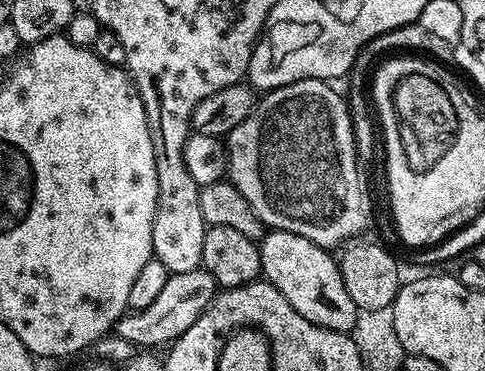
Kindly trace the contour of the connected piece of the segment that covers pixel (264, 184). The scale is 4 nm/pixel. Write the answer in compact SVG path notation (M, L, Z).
M304 79L298 83L276 87L274 91L264 92L256 100L253 112L243 121L239 121L239 125L235 125L235 129L231 129L231 133L227 137L228 182L233 183L235 189L239 189L239 193L243 193L243 197L247 197L247 205L251 205L251 209L260 217L262 224L275 231L299 233L299 237L307 237L307 241L326 249L334 249L333 247L337 246L340 248L342 245L356 240L360 236L357 234L365 227L365 210L369 211L371 207L370 200L365 200L365 187L361 184L360 169L362 170L362 168L359 166L357 158L356 137L353 135L353 121L349 105L346 96L342 92L340 95L333 87L336 86L330 85L323 79Z

